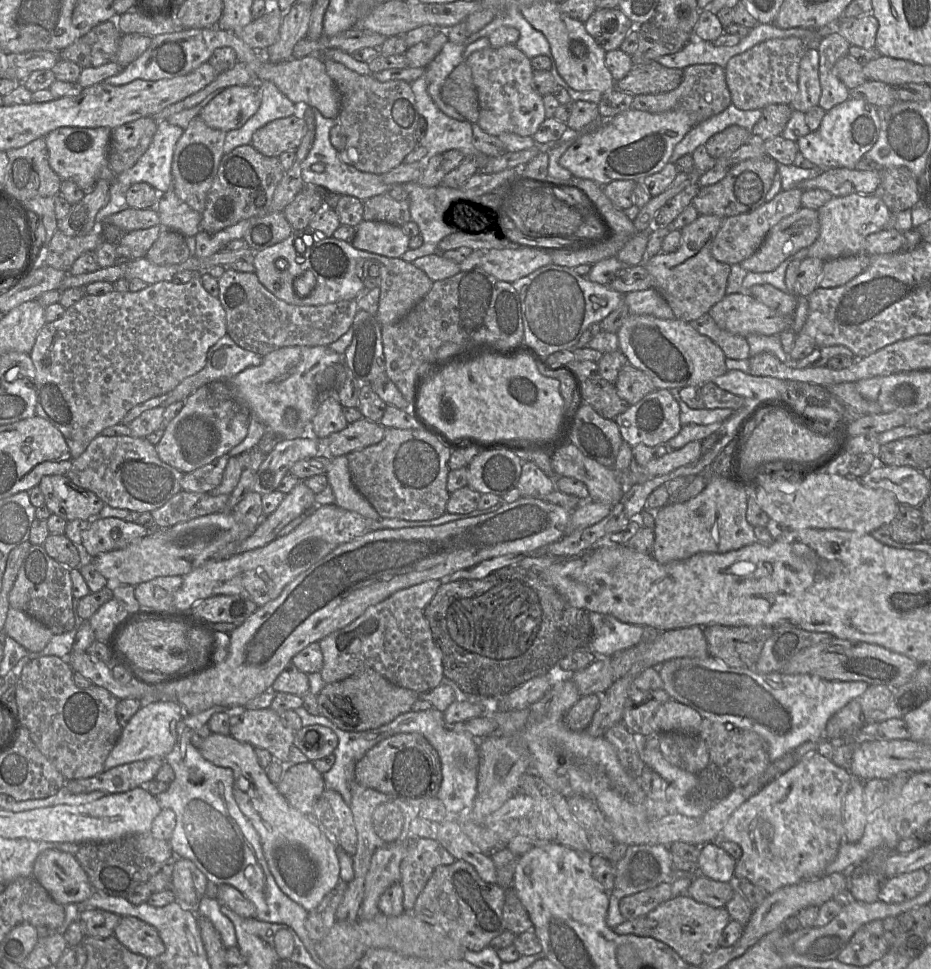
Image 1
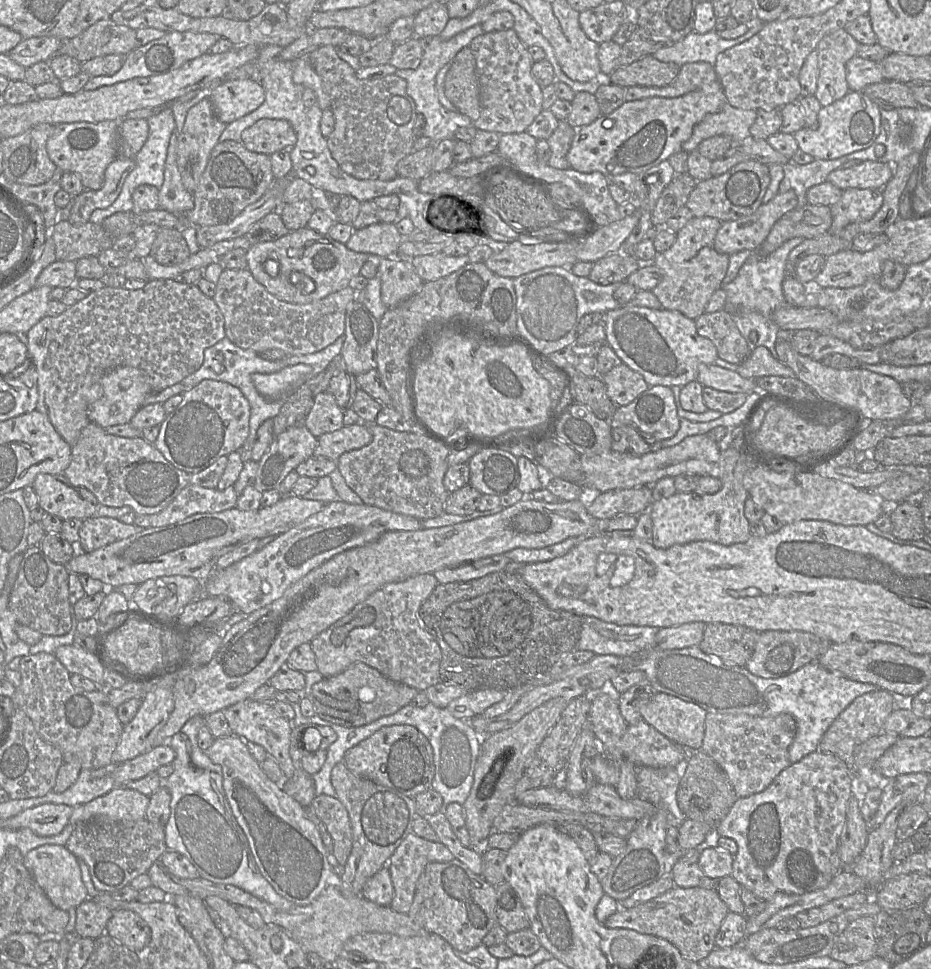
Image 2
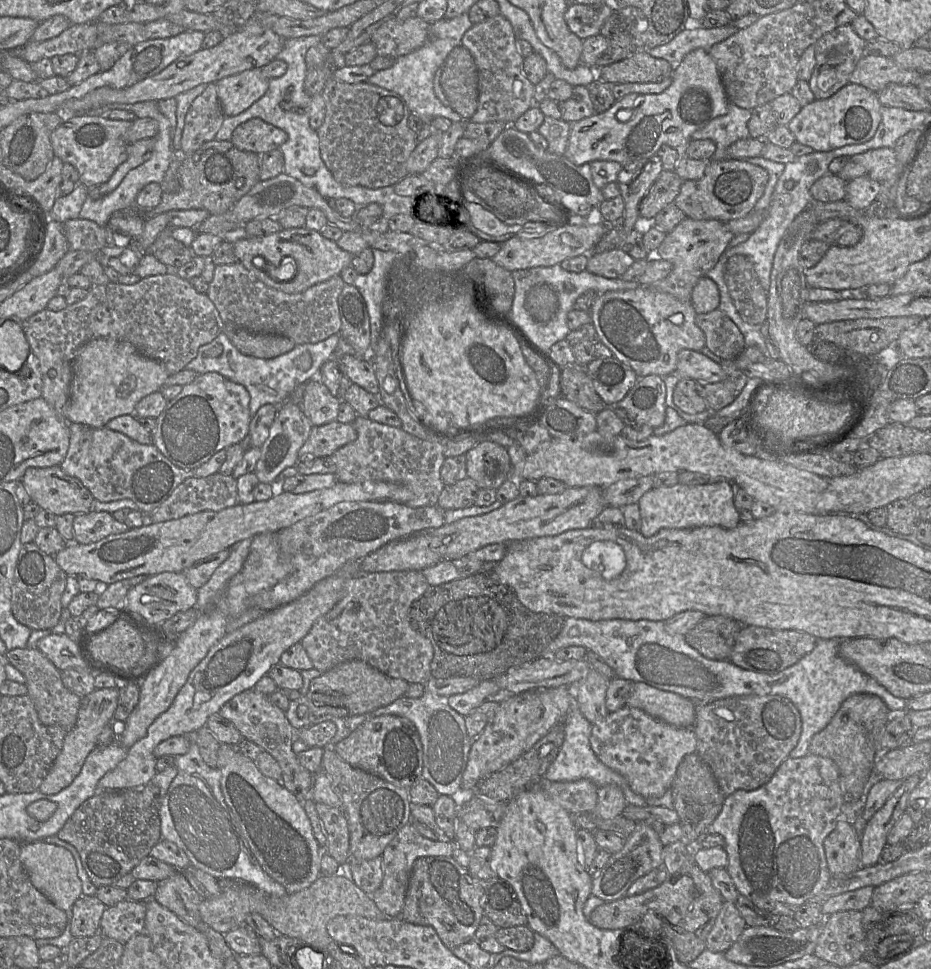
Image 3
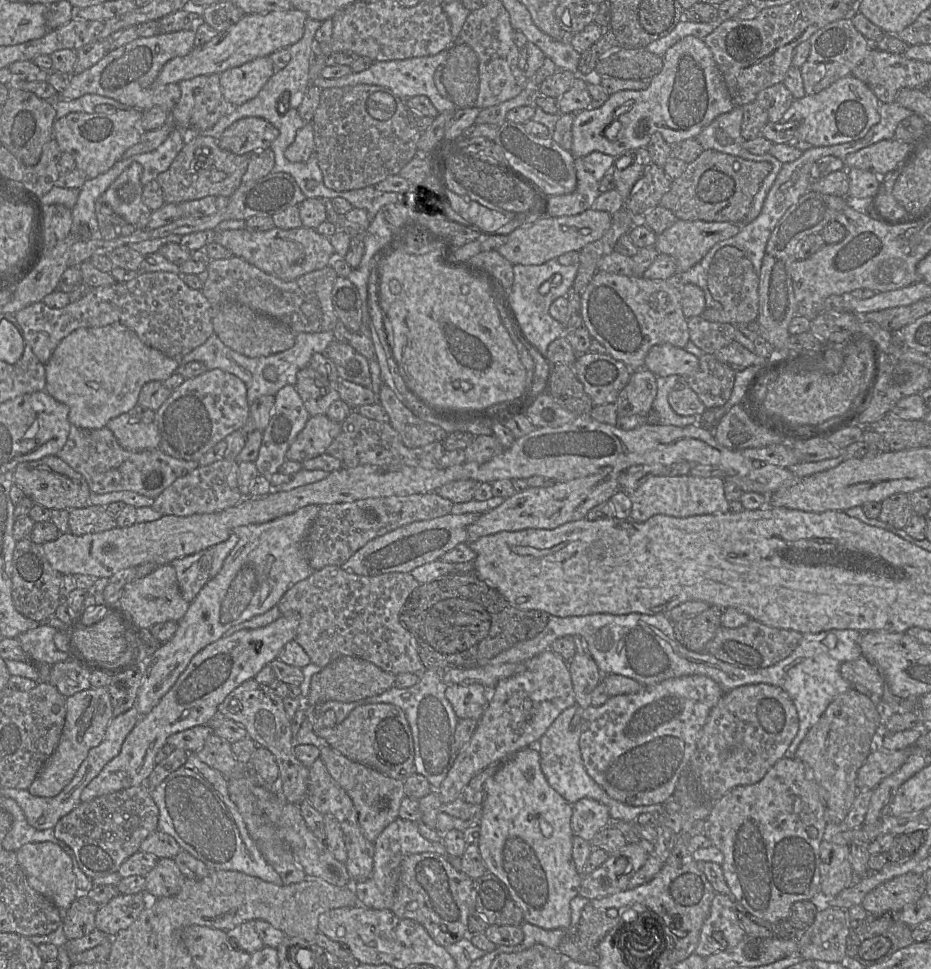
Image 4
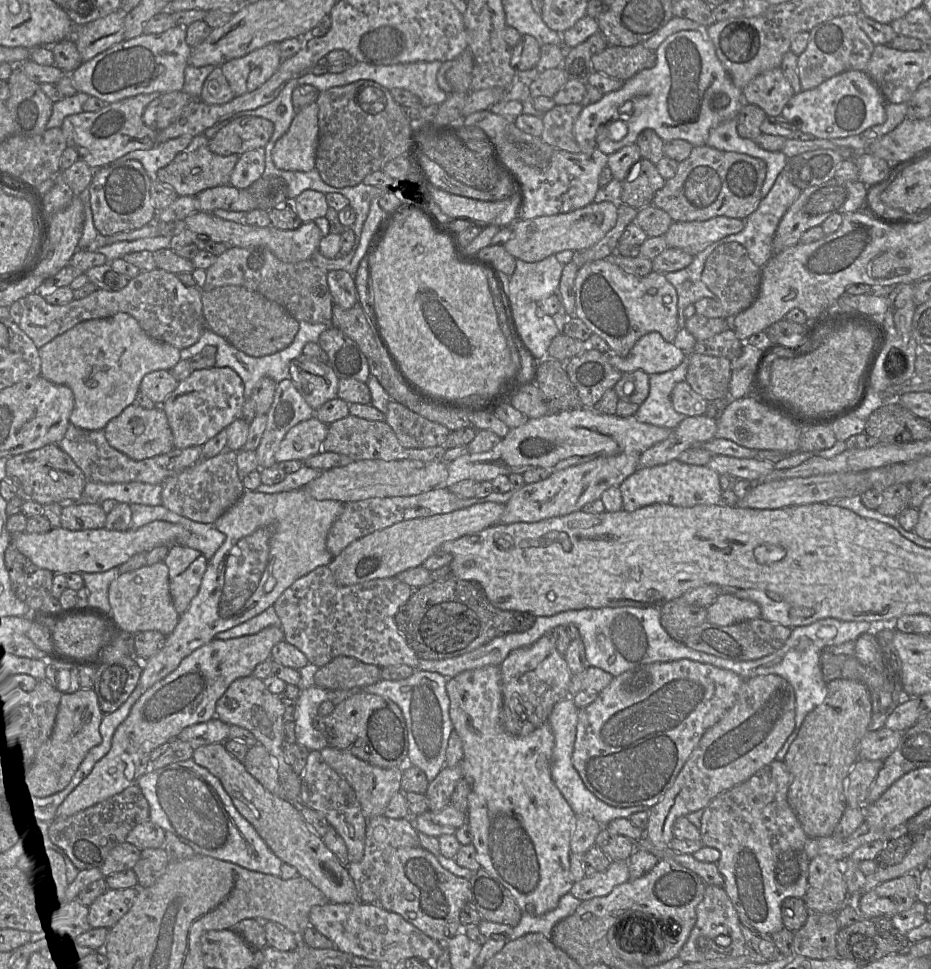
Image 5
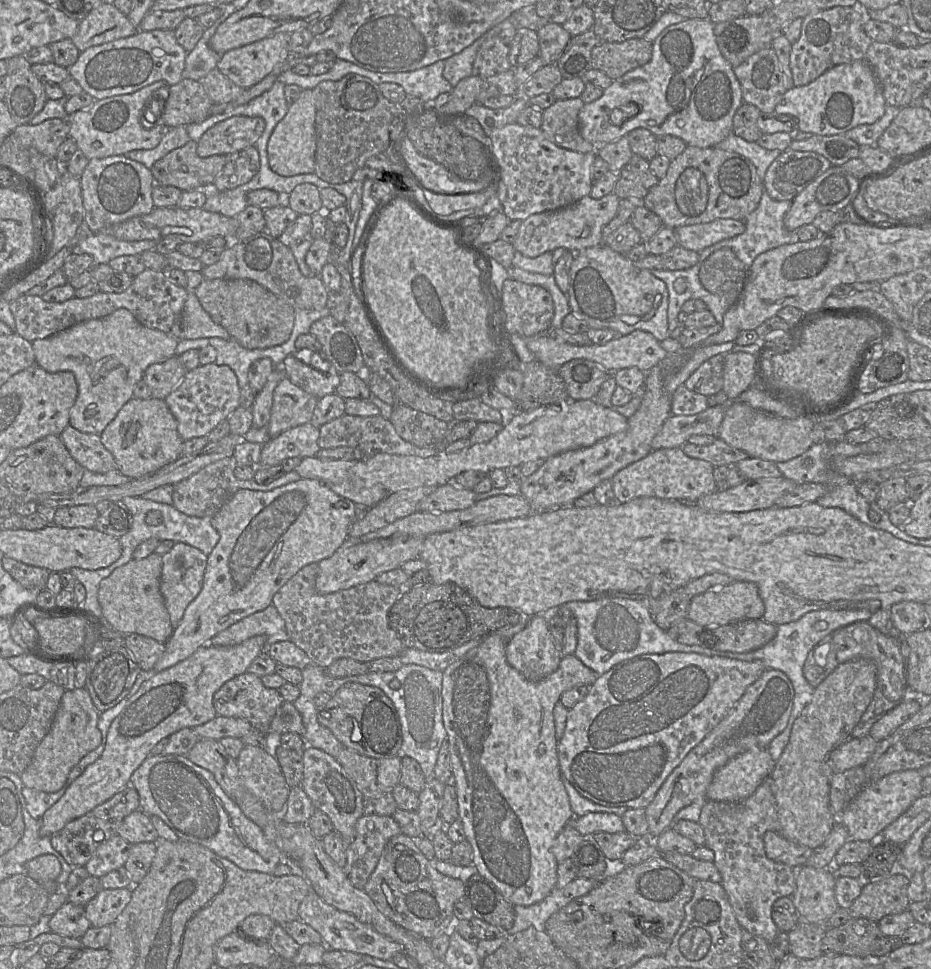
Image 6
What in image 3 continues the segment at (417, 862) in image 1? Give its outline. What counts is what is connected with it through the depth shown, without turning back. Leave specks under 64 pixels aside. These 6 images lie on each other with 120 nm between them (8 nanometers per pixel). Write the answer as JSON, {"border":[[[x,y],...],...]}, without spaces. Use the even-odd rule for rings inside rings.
{"border":[[[412,823],[406,824],[387,845],[381,855],[383,880],[381,886],[371,895],[372,900],[387,917],[400,917],[410,874],[414,862],[426,856],[452,856],[452,845],[445,841],[432,841],[419,834]]]}

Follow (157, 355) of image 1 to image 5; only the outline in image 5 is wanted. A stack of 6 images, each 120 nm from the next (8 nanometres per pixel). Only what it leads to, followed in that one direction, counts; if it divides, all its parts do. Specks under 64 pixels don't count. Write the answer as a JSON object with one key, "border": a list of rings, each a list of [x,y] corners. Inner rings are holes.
{"border":[[[155,268],[140,271],[118,291],[97,289],[85,298],[67,304],[52,305],[40,293],[29,294],[9,307],[10,318],[26,333],[37,348],[65,333],[82,321],[106,318],[119,312],[130,314],[141,328],[153,339],[168,343],[179,350],[196,343],[203,334],[206,320],[201,300],[202,290],[186,287],[176,274]]]}

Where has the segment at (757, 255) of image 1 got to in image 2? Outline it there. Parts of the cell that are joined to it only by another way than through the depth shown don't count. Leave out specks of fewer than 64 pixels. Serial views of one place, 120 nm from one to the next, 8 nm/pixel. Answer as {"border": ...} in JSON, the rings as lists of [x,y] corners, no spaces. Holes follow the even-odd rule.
{"border":[[[805,204],[797,207],[774,224],[765,241],[754,253],[765,257],[790,239],[816,238],[827,233],[831,224],[830,206]]]}

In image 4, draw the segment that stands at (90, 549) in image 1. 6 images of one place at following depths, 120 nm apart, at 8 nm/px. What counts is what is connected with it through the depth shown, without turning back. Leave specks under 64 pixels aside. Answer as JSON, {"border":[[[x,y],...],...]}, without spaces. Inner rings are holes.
{"border":[[[86,505],[69,510],[70,533],[80,536],[98,533],[117,527],[115,516],[110,515],[104,506]]]}

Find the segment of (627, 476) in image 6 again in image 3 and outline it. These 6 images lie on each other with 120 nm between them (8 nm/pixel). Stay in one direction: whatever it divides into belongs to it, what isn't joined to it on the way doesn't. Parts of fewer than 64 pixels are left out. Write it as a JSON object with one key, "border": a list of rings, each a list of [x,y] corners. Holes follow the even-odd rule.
{"border":[[[728,480],[708,482],[696,486],[677,483],[671,487],[652,488],[638,501],[641,528],[645,537],[655,535],[661,529],[689,529],[719,526],[736,528],[740,523],[739,511],[734,506],[735,486]]]}

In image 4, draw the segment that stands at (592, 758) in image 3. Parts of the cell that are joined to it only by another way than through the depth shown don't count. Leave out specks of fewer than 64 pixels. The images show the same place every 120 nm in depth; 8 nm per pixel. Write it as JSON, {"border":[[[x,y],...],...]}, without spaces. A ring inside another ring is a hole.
{"border":[[[577,703],[565,709],[553,721],[538,742],[540,764],[549,784],[570,804],[575,804],[583,798],[590,798],[606,805],[609,809],[611,823],[615,821],[635,822],[643,813],[658,815],[663,810],[663,804],[649,806],[630,806],[623,804],[611,797],[587,773],[579,747],[581,735],[581,715],[583,708]]]}

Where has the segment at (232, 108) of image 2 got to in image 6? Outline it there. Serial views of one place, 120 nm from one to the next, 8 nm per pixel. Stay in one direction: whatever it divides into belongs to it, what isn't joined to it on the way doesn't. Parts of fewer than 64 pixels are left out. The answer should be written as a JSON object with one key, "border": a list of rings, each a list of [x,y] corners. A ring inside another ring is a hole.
{"border":[[[278,33],[229,50],[220,57],[217,69],[234,84],[247,89],[289,59],[290,34]]]}

